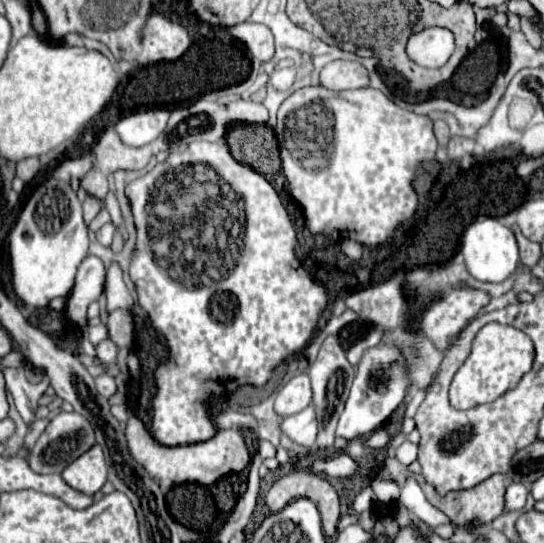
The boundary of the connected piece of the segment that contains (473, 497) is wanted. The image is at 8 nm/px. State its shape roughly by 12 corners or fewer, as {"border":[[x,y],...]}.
{"border":[[421,475],[427,499],[457,527],[503,513],[507,475],[439,497]]}

